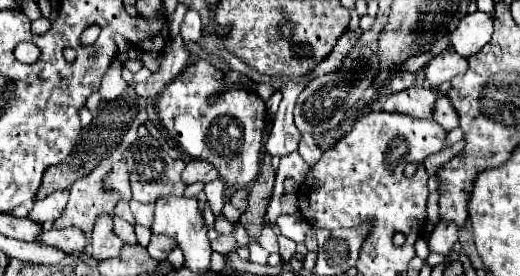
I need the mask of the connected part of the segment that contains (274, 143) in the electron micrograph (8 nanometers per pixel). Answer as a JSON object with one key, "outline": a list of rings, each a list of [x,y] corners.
{"outline":[[[286,81],[284,87],[282,87],[284,99],[282,99],[282,103],[278,107],[278,113],[276,113],[274,121],[272,121],[270,137],[266,141],[266,151],[270,155],[284,157],[284,155],[298,149],[300,131],[294,125],[292,111],[294,111],[298,93],[302,93],[302,89],[304,89],[304,83],[300,83],[300,81]]]}

